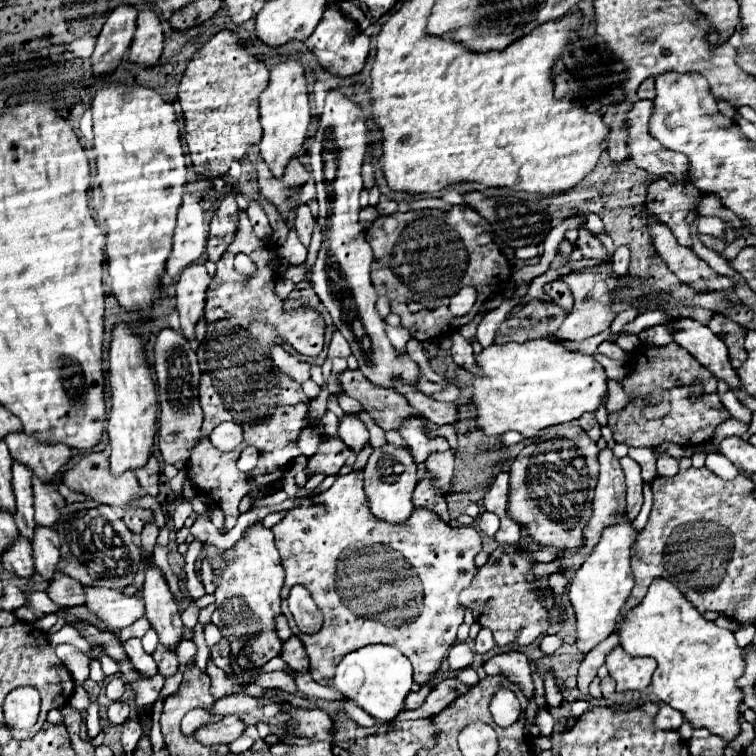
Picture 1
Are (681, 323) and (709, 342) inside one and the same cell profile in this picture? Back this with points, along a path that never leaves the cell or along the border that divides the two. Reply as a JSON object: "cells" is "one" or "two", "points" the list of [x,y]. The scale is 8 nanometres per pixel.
{"cells":"one","points":[[695,327]]}

